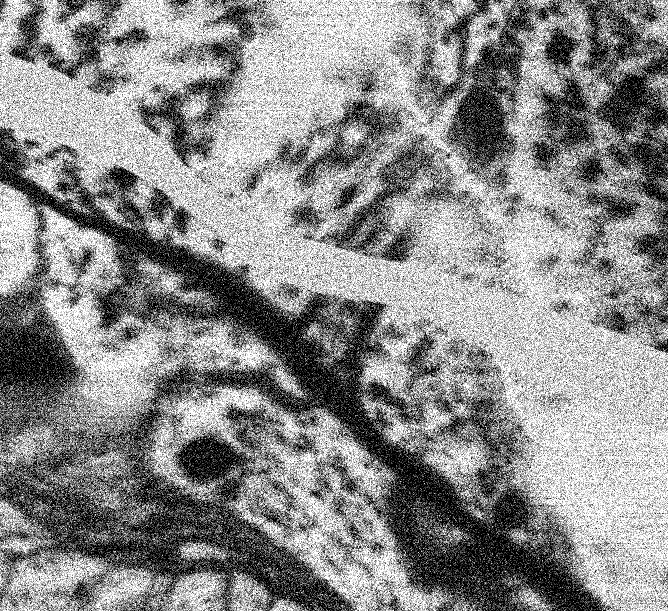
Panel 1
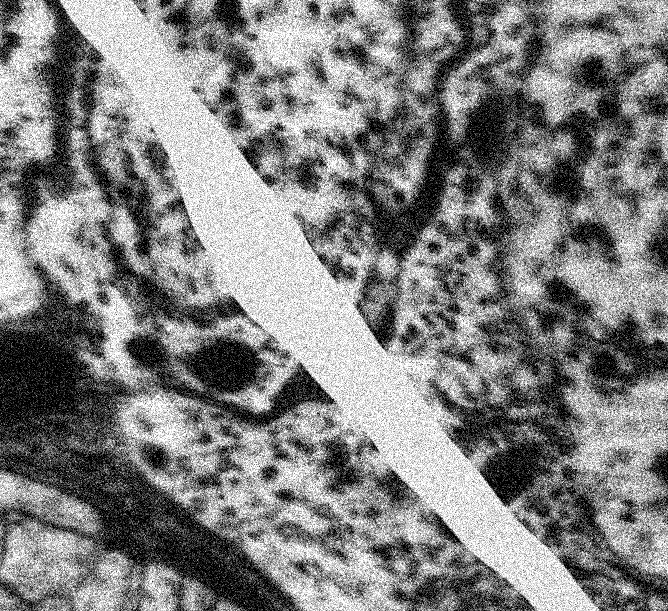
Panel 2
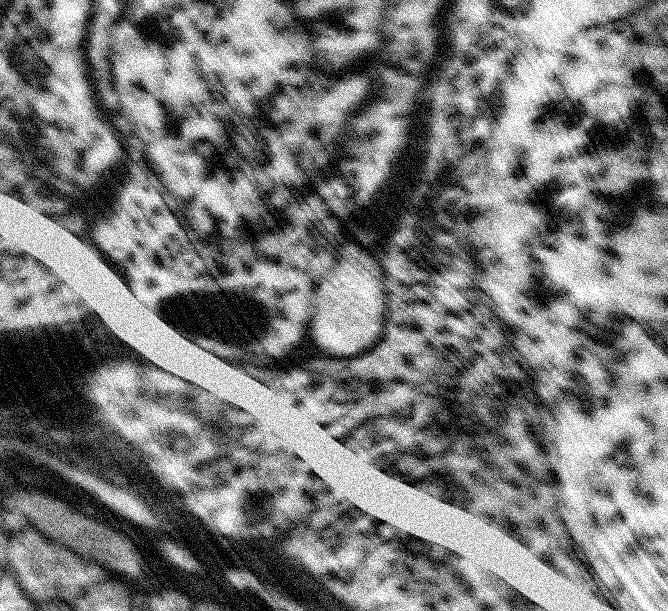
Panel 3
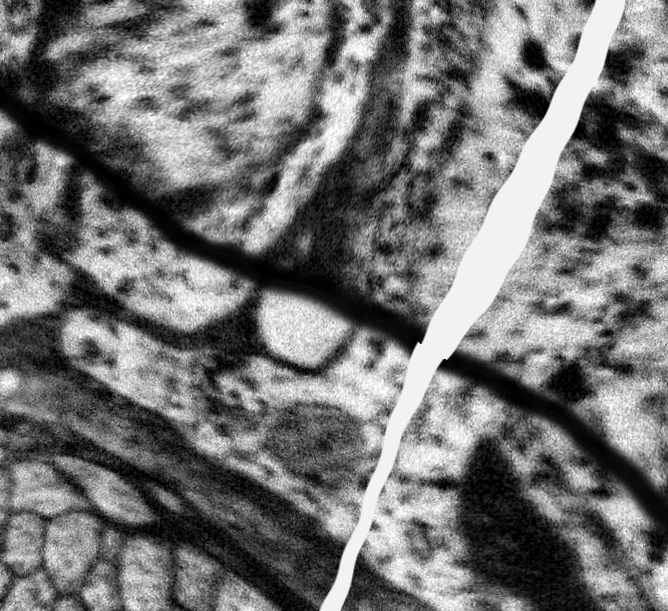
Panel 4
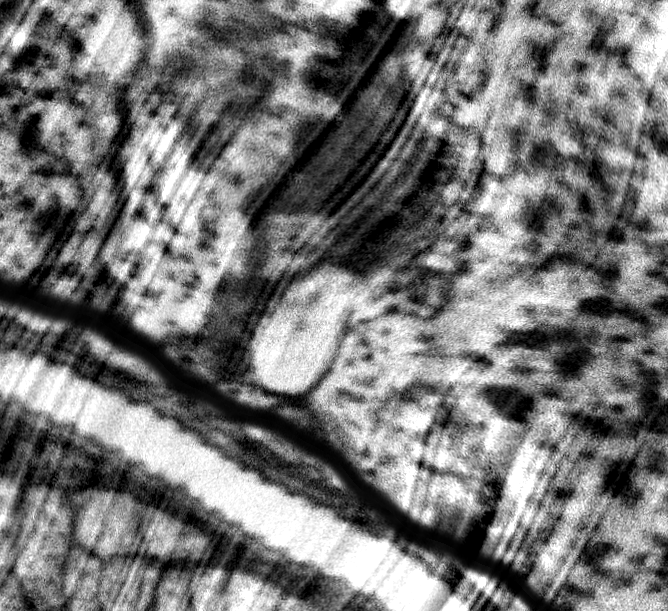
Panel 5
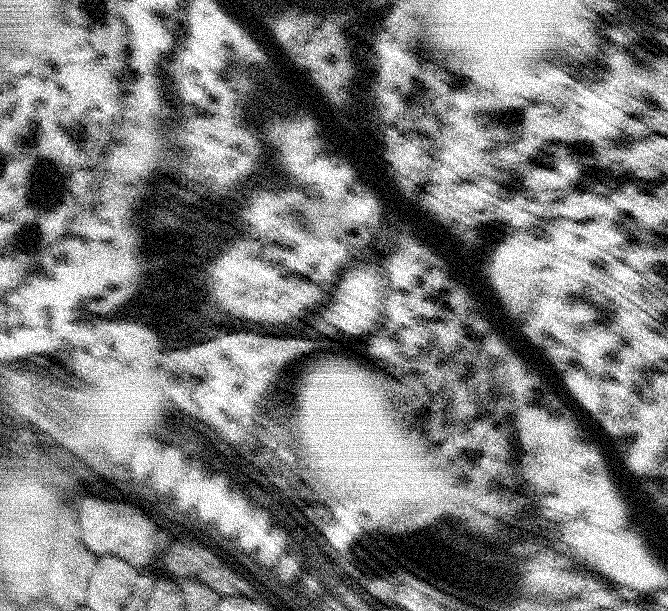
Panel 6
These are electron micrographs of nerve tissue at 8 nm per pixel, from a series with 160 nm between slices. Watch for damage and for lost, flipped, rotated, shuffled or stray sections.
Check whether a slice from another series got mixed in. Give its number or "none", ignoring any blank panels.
none

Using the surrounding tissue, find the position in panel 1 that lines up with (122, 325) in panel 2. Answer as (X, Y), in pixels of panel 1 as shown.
(153, 311)

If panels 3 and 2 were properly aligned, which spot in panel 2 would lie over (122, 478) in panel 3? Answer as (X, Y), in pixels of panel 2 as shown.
(120, 470)

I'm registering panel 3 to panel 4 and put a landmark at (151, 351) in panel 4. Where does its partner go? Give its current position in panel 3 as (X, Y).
(153, 381)

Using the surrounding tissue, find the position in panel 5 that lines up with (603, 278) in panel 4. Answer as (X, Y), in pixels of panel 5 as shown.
(596, 278)

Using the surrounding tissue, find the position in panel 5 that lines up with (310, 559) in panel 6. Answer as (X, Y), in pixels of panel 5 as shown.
(333, 524)

